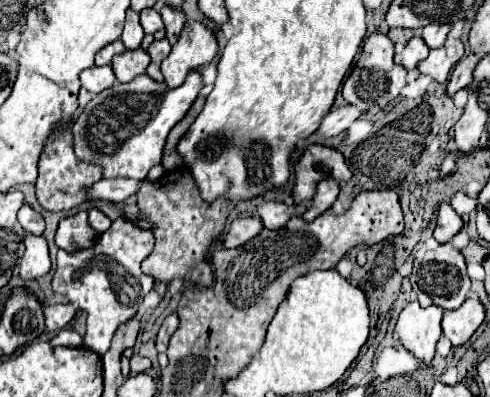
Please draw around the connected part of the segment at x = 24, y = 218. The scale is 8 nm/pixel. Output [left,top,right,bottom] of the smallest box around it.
[18,203,46,235]

